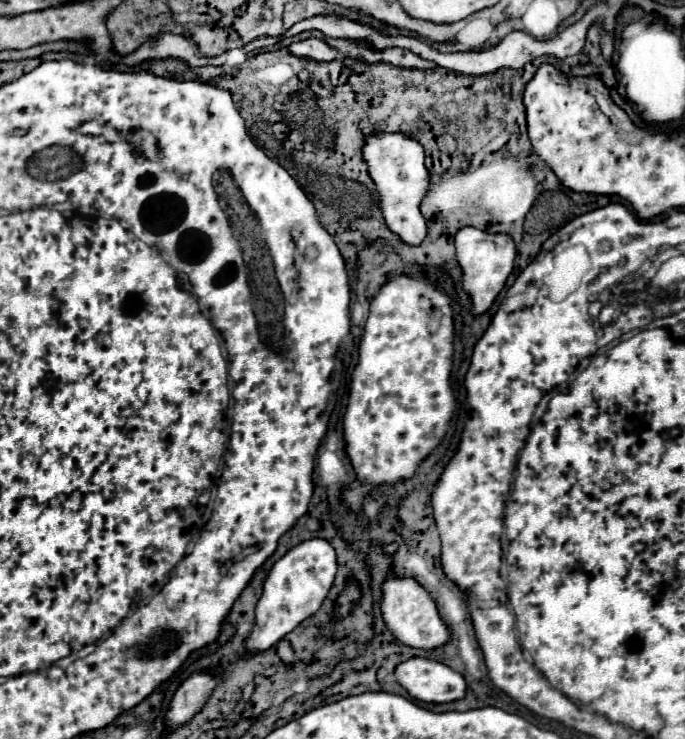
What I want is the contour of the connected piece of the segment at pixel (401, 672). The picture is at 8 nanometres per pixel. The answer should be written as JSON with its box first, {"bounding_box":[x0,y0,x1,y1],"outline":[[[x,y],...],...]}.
{"bounding_box":[395,658,465,702],"outline":[[[409,658],[395,668],[397,682],[421,702],[453,702],[465,698],[465,678],[449,666],[429,658]]]}

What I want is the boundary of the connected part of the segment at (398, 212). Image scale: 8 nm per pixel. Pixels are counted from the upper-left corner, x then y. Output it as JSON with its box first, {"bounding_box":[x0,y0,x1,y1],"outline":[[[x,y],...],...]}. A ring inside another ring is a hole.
{"bounding_box":[363,132,429,246],"outline":[[[399,132],[371,134],[363,148],[363,156],[367,160],[371,178],[375,180],[387,228],[395,236],[399,236],[403,244],[419,246],[427,236],[427,222],[419,212],[419,204],[429,188],[429,172],[425,168],[425,148]]]}

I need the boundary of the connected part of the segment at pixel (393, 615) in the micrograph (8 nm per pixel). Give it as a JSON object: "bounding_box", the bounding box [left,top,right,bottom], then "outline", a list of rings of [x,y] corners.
{"bounding_box":[381,578,449,650],"outline":[[[391,578],[389,582],[385,582],[383,584],[381,612],[383,612],[385,626],[395,634],[395,638],[399,642],[403,642],[407,646],[423,648],[423,650],[433,650],[433,648],[443,646],[449,640],[449,630],[443,624],[433,598],[415,580]]]}

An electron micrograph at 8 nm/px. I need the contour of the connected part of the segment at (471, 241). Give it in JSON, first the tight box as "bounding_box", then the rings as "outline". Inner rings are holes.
{"bounding_box":[455,226,515,316],"outline":[[[467,226],[457,232],[455,250],[457,250],[457,262],[461,266],[461,284],[471,298],[471,314],[481,316],[491,308],[491,304],[503,290],[505,280],[513,270],[515,244],[507,234],[487,234],[483,230]]]}

